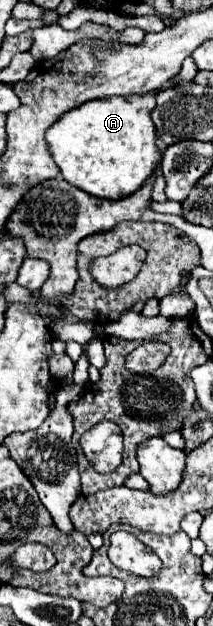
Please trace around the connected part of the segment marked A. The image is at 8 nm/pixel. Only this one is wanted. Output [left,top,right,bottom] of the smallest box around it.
[46,90,160,200]

